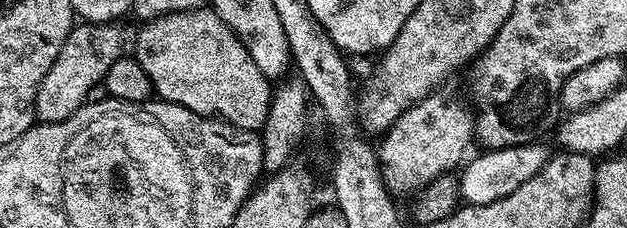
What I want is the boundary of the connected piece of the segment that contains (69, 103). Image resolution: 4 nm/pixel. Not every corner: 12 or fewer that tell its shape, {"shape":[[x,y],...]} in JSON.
{"shape":[[81,22],[42,77],[41,123],[66,121],[125,54],[115,22]]}

